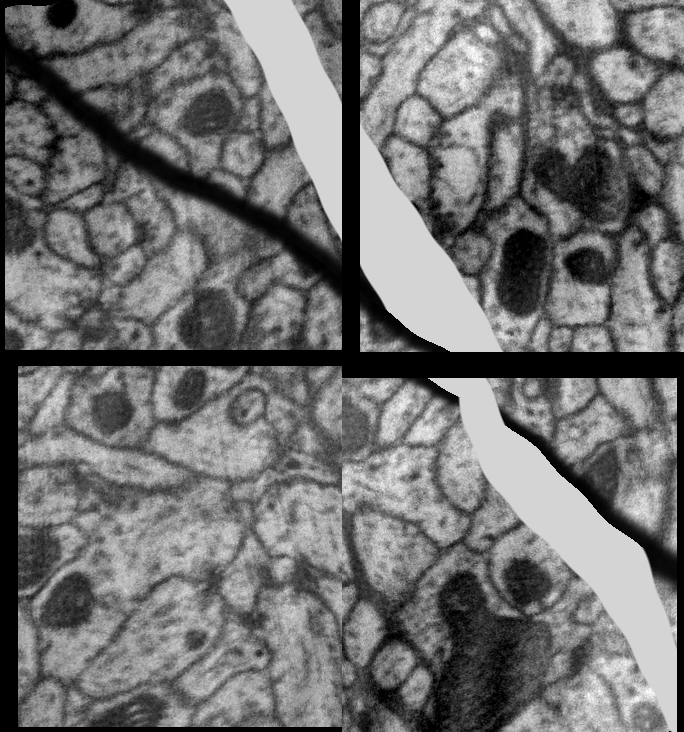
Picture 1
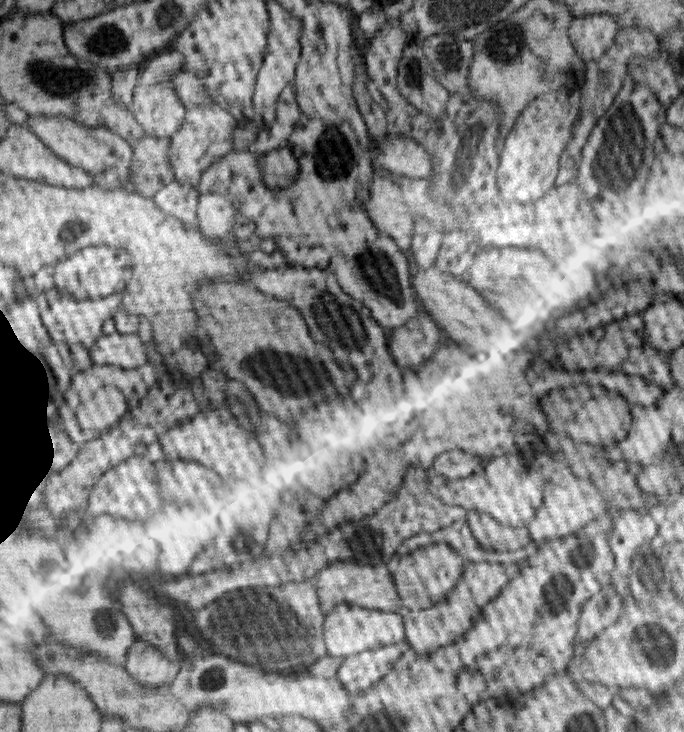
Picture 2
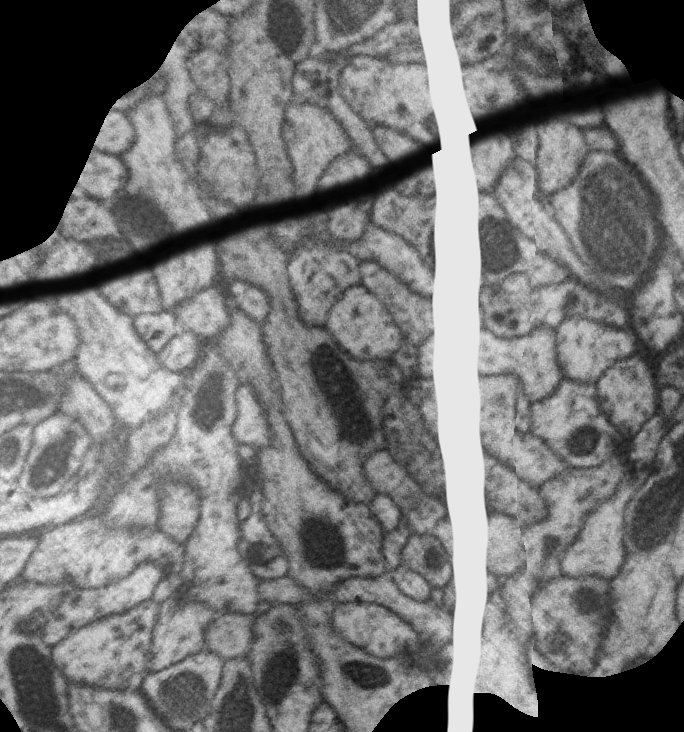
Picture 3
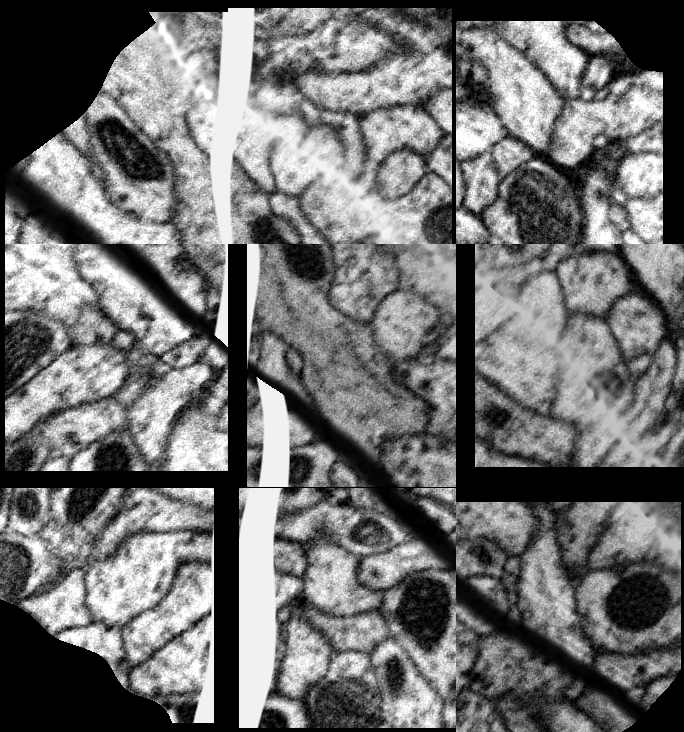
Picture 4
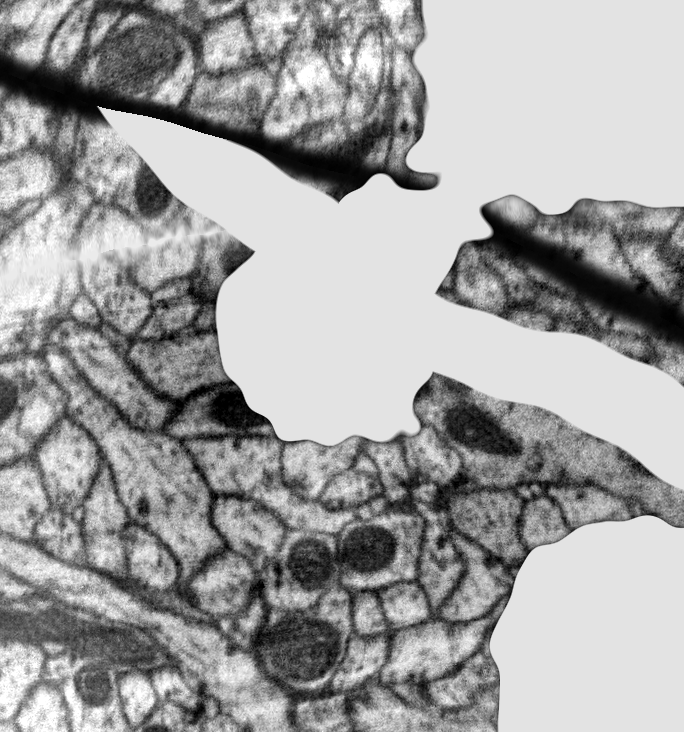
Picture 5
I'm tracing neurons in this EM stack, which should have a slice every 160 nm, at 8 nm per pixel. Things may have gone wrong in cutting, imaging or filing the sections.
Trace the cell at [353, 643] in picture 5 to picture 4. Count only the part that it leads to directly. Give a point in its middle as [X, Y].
[509, 154]

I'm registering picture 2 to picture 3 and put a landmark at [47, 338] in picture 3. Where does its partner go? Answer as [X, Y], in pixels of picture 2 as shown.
[514, 167]

